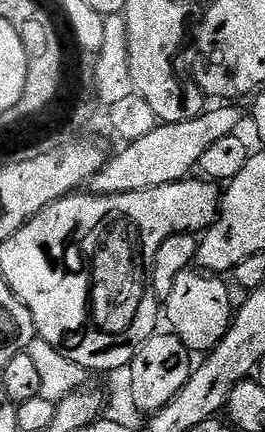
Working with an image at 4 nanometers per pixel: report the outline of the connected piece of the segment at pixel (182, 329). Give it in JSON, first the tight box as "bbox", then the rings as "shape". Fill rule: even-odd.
{"bbox":[164,267,236,354],"shape":[[[191,267],[184,270],[180,275],[176,275],[176,284],[172,287],[172,295],[168,295],[168,299],[164,303],[164,317],[165,320],[166,317],[170,320],[171,326],[169,325],[169,328],[175,337],[178,337],[190,348],[191,354],[209,354],[210,350],[215,349],[220,343],[220,339],[224,339],[224,335],[230,330],[230,323],[236,312],[236,301],[230,298],[231,286],[229,284],[226,286],[222,281],[225,280],[221,276]]]}

